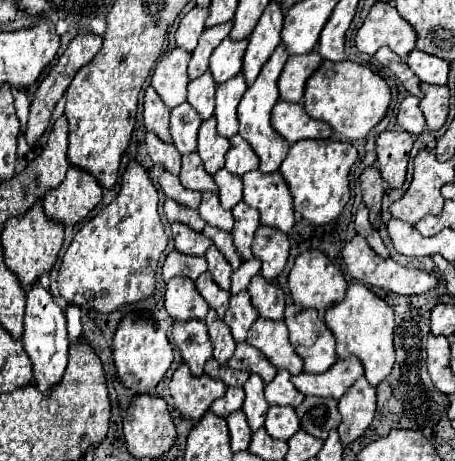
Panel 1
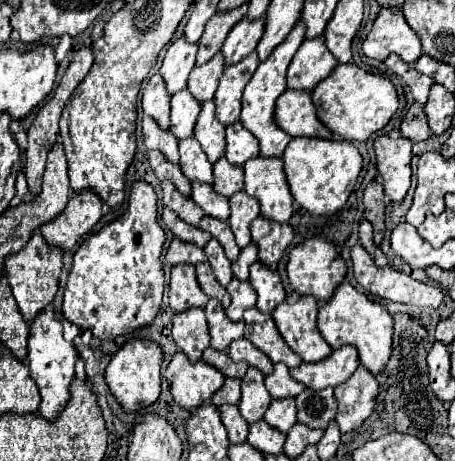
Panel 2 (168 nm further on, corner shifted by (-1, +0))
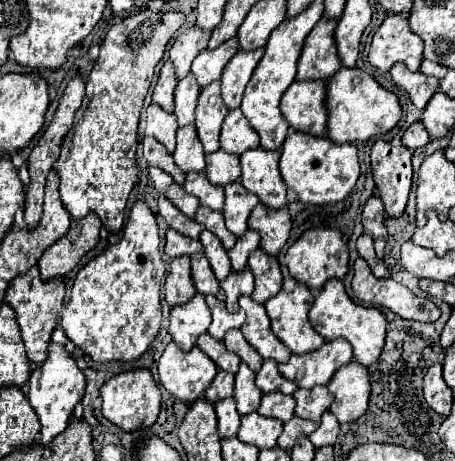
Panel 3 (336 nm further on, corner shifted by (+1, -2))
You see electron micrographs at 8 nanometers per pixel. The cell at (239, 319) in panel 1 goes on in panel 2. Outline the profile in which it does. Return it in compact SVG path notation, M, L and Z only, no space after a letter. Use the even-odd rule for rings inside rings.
M233 279L227 285L227 293L231 295L231 305L225 309L225 315L231 321L241 321L243 319L243 313L247 309L255 307L257 293L255 293L255 289L251 287L249 281L237 281L237 279Z

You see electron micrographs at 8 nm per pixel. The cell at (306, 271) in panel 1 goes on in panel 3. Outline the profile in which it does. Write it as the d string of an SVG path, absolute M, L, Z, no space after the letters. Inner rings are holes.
M309 229L305 231L285 253L285 261L289 267L289 273L299 283L305 283L311 291L319 291L329 279L343 279L347 275L347 263L349 263L349 249L343 241L343 233L339 229Z

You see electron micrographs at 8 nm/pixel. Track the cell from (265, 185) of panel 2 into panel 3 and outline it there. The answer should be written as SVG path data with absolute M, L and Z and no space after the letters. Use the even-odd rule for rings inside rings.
M263 147L249 149L241 155L241 183L255 193L259 201L271 209L287 205L287 187L279 173L279 151L265 151Z

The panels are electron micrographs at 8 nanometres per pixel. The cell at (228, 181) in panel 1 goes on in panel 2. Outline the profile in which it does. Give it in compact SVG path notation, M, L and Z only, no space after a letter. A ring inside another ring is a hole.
M221 157L213 165L213 175L215 175L213 187L223 197L231 197L243 189L243 167L235 167L227 163L225 157Z

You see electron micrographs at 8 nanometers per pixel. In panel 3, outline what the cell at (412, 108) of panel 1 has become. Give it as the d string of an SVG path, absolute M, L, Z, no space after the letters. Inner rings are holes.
M413 123L413 125L405 131L405 135L403 135L403 145L405 145L409 151L415 151L417 147L427 145L429 139L431 139L431 137L429 137L429 133L425 131L423 123Z

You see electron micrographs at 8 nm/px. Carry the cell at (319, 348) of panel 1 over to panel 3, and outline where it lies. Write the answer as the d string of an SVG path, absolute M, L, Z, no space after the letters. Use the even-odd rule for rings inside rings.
M297 283L293 291L281 289L277 295L265 301L273 333L295 355L315 351L325 343L325 339L321 339L307 317L313 301L315 297L311 289L303 283Z

